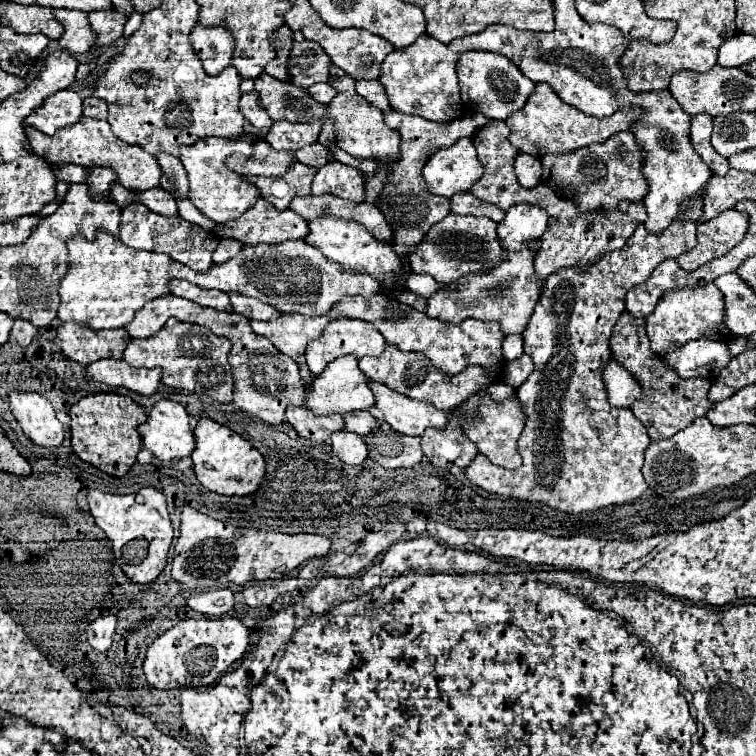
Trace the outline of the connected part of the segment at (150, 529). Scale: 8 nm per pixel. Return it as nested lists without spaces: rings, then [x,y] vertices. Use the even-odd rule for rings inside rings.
[[[141,489],[137,495],[109,495],[89,491],[89,511],[99,529],[111,539],[115,561],[133,583],[151,583],[165,569],[167,551],[173,539],[173,527],[165,495],[157,489]]]

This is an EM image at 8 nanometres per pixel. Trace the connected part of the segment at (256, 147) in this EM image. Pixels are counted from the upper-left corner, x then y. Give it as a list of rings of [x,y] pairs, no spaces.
[[[261,137],[253,143],[253,155],[229,155],[225,159],[225,165],[235,173],[265,177],[281,177],[293,163],[293,151],[275,151]]]

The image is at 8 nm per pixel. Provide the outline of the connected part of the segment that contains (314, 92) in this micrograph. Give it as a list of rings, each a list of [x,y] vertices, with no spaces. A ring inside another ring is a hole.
[[[315,83],[313,87],[309,87],[307,89],[307,93],[317,101],[317,103],[329,103],[329,99],[333,99],[333,95],[335,95],[335,91],[333,91],[333,87],[329,87],[329,83]]]

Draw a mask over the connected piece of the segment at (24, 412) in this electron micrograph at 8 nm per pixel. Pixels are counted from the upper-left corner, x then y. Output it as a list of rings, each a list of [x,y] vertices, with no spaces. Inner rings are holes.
[[[11,391],[9,405],[23,433],[35,445],[53,449],[63,443],[63,437],[65,437],[63,425],[55,417],[55,411],[45,397],[41,397],[39,393]]]

